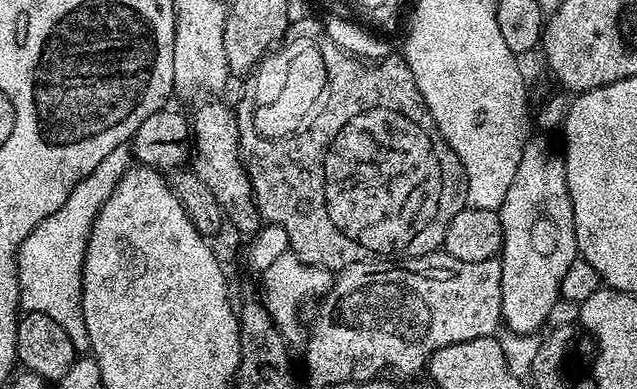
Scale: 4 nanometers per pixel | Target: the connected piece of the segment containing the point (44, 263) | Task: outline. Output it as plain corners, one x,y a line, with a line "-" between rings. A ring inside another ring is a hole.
127,144
117,146
117,150
109,150
109,154
101,158
97,170
73,186
61,210
53,210
53,214
49,214
45,222
37,225
19,247
20,309
24,313
36,312
45,314
45,318
53,318
53,322
57,322
57,326
69,334
69,342
73,342
75,351
79,354
86,353
91,346
89,330
85,330
85,318
81,310
87,239
101,206
109,194
113,194
117,182
132,164
133,157

